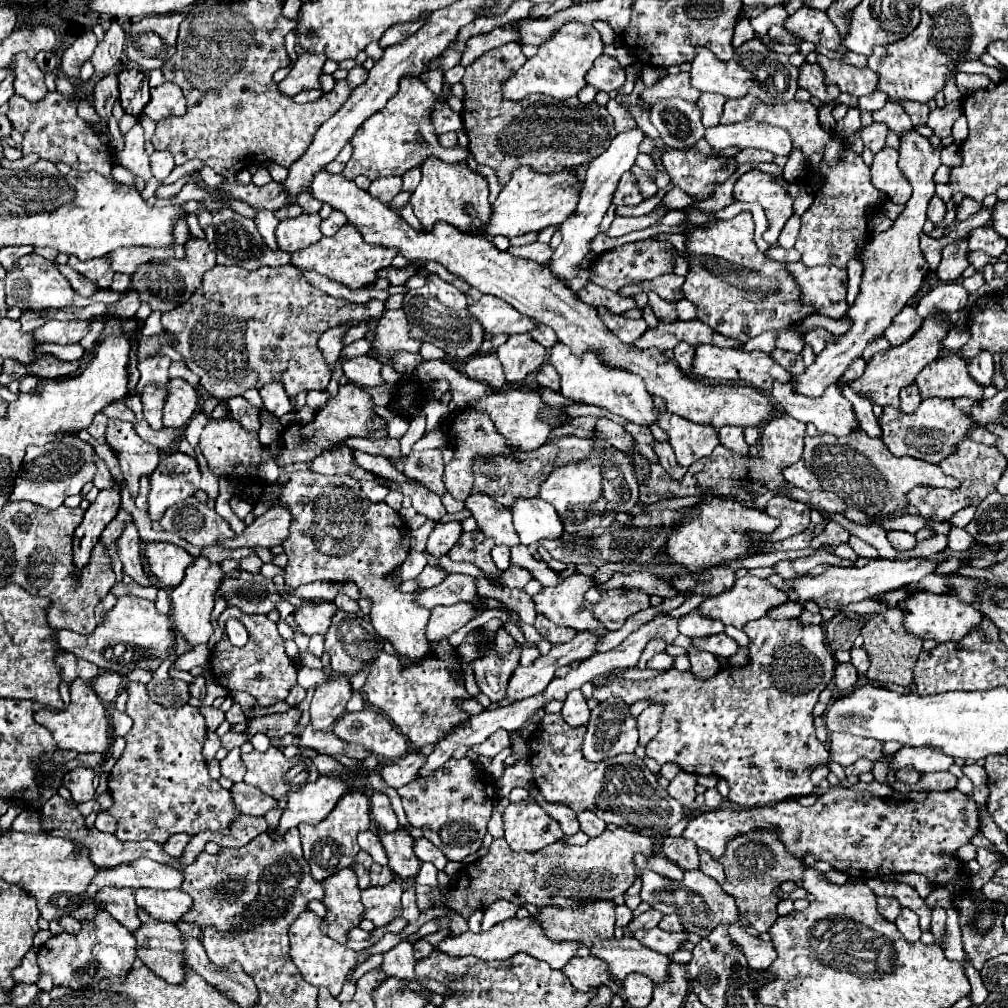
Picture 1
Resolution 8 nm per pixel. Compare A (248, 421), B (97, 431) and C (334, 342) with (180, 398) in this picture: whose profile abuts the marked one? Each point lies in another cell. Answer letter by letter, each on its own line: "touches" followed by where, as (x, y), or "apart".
A: apart
B: apart
C: apart

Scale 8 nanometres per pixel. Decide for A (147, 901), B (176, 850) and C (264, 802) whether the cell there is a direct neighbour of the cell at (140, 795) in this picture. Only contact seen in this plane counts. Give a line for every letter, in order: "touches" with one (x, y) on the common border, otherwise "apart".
A: apart
B: touches (177, 833)
C: touches (234, 802)

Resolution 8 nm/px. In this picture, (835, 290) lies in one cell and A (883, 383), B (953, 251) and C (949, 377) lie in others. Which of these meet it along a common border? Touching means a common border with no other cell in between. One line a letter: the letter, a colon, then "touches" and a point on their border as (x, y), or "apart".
A: apart
B: apart
C: apart

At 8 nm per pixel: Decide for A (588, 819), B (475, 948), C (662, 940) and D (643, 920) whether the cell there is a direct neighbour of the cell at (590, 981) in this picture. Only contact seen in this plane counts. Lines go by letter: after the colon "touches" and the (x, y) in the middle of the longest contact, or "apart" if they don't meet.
A: apart
B: touches (567, 961)
C: apart
D: apart

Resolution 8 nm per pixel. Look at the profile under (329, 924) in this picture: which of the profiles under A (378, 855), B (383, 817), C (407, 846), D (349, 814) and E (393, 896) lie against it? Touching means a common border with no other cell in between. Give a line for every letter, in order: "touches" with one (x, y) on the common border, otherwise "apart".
A: apart
B: apart
C: apart
D: touches (335, 873)
E: touches (362, 904)

